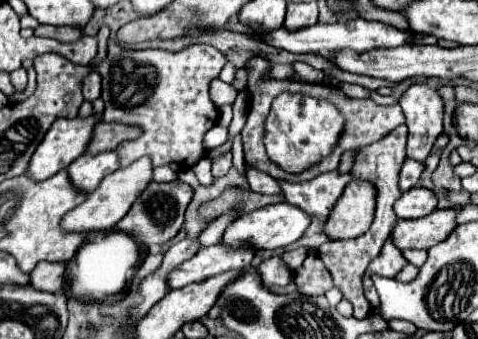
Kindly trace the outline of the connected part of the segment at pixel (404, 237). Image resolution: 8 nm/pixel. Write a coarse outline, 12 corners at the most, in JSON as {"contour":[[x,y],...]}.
{"contour":[[457,209],[397,219],[399,249],[431,249],[455,229]]}

